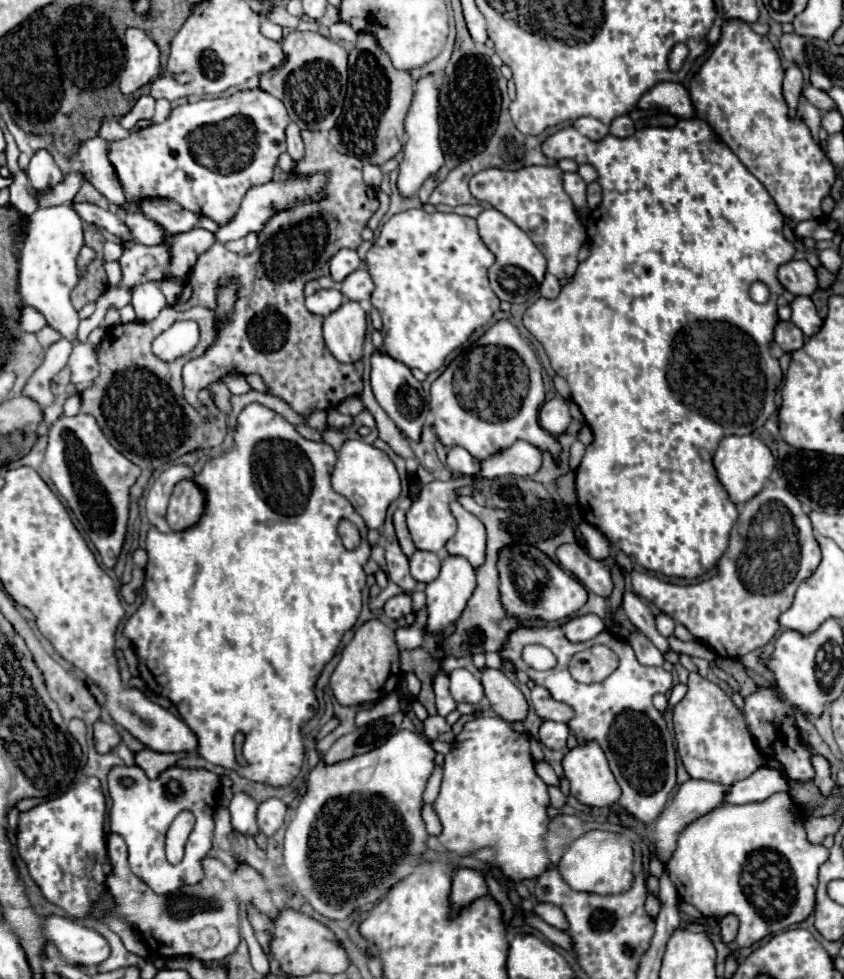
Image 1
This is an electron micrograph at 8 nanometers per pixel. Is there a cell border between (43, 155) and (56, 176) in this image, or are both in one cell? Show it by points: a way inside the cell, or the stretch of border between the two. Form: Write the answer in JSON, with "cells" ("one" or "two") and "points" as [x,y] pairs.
{"cells":"one","points":[[55,174]]}

